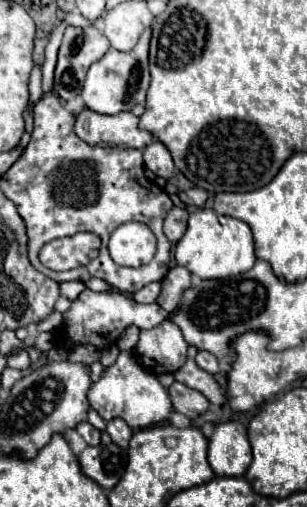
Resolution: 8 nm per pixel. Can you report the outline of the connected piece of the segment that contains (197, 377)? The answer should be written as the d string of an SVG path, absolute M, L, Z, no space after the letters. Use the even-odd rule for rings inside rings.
M188 345L187 364L181 370L175 372L175 380L189 386L189 388L195 388L195 390L203 392L213 404L225 406L227 404L225 388L221 388L221 384L209 372L197 368L197 364L194 362L197 352L195 346Z

